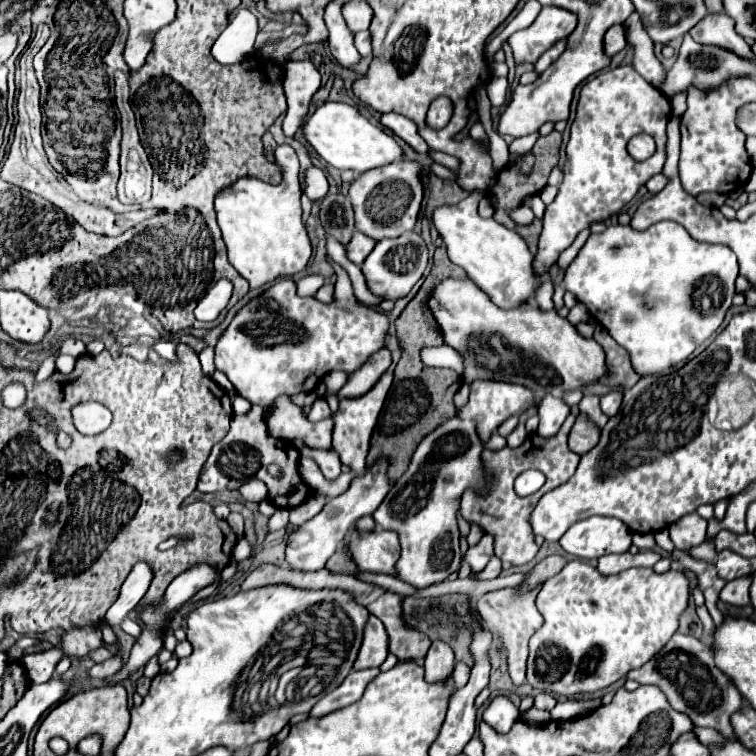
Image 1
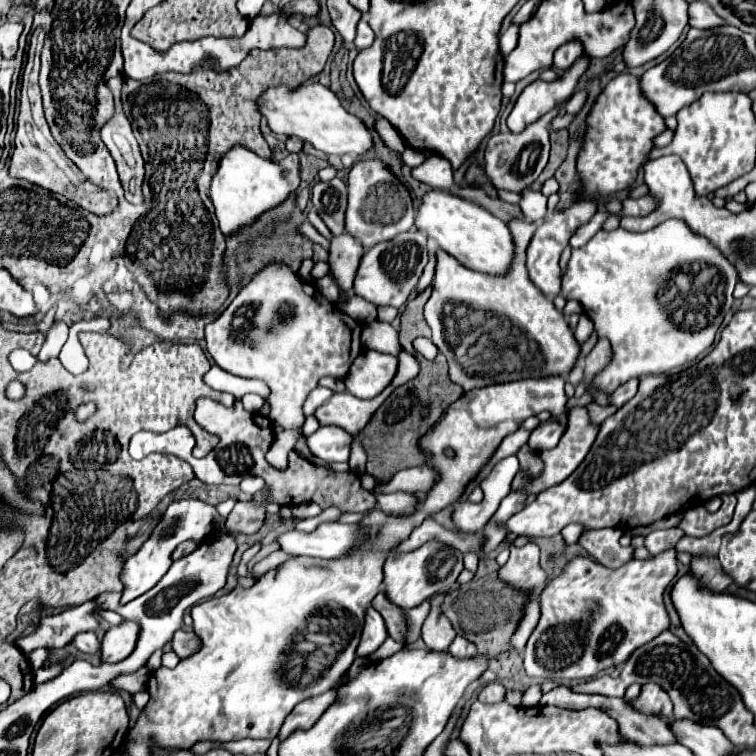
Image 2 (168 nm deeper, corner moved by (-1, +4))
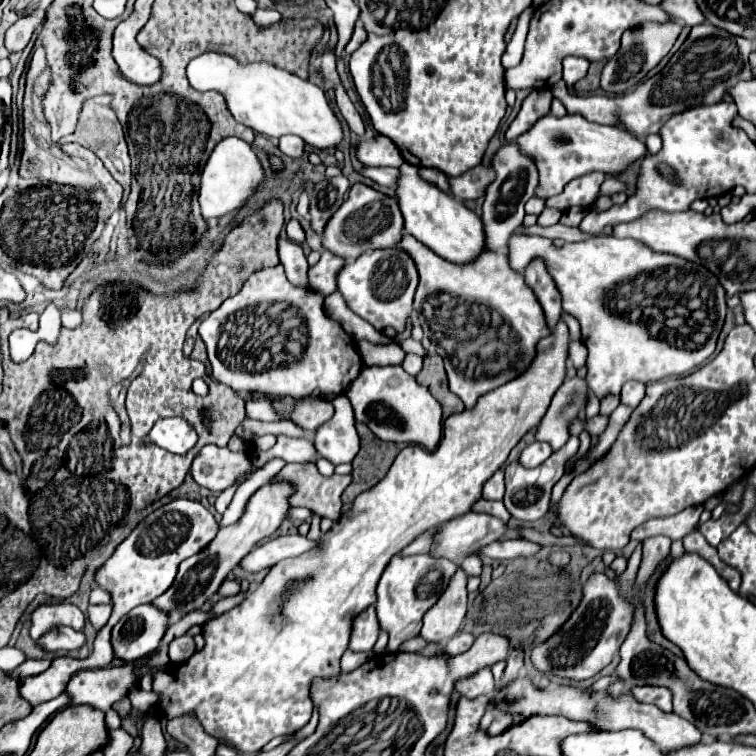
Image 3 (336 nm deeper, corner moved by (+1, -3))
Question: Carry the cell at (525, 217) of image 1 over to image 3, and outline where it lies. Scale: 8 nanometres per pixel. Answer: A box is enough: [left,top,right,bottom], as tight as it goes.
[399,236,551,408]

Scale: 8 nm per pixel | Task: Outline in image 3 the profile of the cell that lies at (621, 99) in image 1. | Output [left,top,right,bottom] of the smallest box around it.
[523,258,561,328]

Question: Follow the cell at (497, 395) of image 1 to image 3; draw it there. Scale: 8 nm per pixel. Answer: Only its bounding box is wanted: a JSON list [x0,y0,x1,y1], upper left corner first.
[153,320,567,754]

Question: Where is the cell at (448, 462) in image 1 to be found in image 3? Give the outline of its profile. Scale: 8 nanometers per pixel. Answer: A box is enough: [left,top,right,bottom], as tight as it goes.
[377,554,457,654]

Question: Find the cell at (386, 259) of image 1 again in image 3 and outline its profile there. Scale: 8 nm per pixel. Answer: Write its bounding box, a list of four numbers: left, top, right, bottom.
[337,246,419,332]

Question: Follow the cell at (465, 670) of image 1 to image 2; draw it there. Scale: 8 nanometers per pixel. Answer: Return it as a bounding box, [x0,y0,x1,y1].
[449,635,477,657]

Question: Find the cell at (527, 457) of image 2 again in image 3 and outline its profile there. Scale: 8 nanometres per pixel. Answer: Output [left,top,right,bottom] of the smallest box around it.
[505,436,579,524]

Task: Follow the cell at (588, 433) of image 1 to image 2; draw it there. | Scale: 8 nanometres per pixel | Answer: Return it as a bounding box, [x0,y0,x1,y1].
[589,403,617,423]

